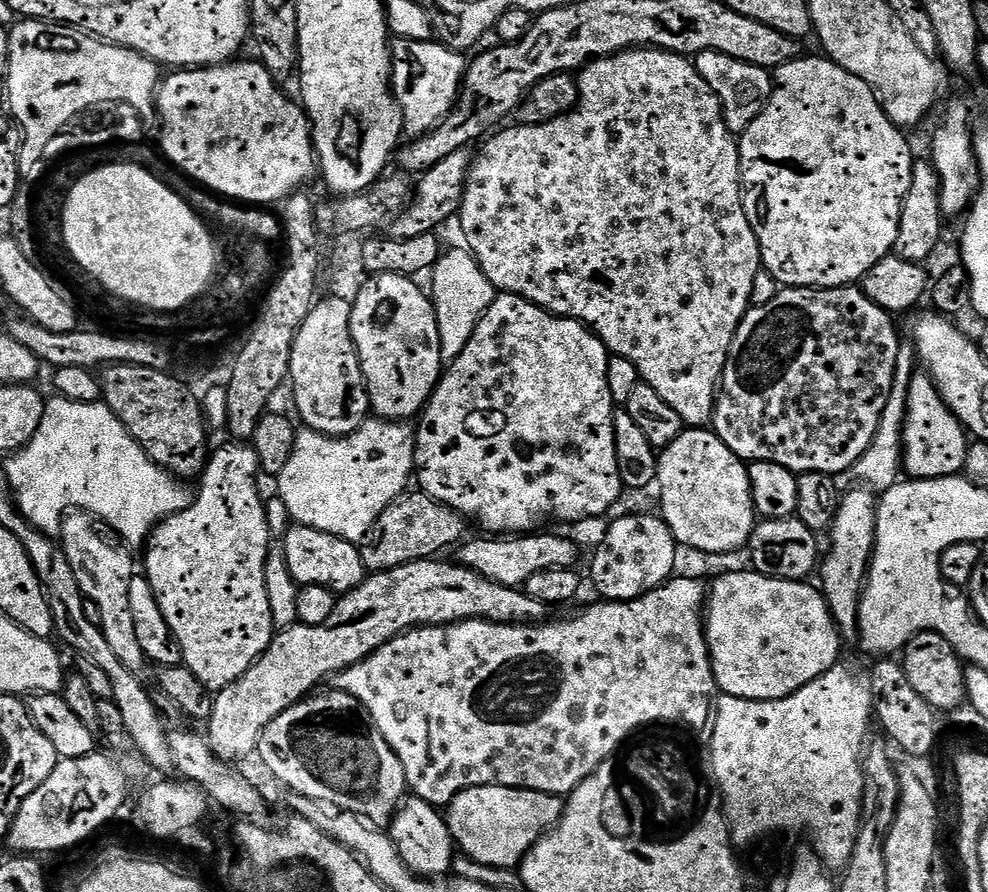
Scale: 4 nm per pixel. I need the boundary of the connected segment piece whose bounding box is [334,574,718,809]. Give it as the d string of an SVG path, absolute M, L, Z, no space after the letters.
M673 575L671 580L667 580L662 586L658 586L654 590L650 590L638 600L610 600L607 602L599 602L600 604L592 604L589 608L581 610L577 616L572 616L569 620L556 620L553 624L549 622L541 622L531 626L523 624L495 624L489 620L458 620L454 624L433 624L423 628L411 628L408 632L394 637L390 642L386 642L386 646L382 646L374 654L370 654L362 662L358 662L354 666L350 666L346 670L336 673L334 677L335 691L345 692L354 698L358 698L358 702L363 706L368 717L372 719L377 730L382 734L382 738L386 738L388 745L394 750L394 754L402 762L404 767L404 777L408 783L411 795L418 800L424 800L427 804L433 804L436 808L443 809L452 803L452 799L460 792L466 791L468 788L477 788L478 786L486 786L487 784L497 784L498 786L506 786L507 788L525 788L526 790L538 790L546 794L554 794L561 798L567 797L569 792L573 792L581 782L591 775L593 771L602 761L611 759L616 753L616 747L631 734L635 728L641 729L643 726L653 724L690 724L696 728L704 729L709 725L710 717L714 712L714 697L717 695L716 675L712 669L712 657L708 655L708 637L706 635L706 584L700 580L695 580L692 576Z

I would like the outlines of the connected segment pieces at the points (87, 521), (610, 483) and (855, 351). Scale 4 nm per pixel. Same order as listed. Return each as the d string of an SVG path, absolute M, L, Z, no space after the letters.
M79 510L69 511L60 528L58 543L70 562L70 570L74 570L74 578L78 578L78 586L84 599L98 606L99 626L107 644L114 650L114 655L122 661L122 666L140 674L146 667L146 661L142 654L142 645L134 631L134 614L130 611L130 582L134 575L132 556L128 553L131 551L124 546L115 548L114 545L107 544L96 533L96 527L97 521L88 513Z
M497 295L476 323L470 342L443 369L440 382L431 398L422 409L420 425L415 425L416 467L414 476L420 484L419 491L434 497L438 502L449 504L455 512L469 521L477 520L484 524L488 534L528 534L541 527L540 520L553 516L556 520L588 520L591 516L604 516L620 500L622 485L618 474L618 458L614 442L614 405L610 386L606 382L608 369L608 347L597 338L591 328L585 328L578 320L567 316L554 316L552 313L531 304L521 296Z
M856 286L842 288L789 288L777 291L770 302L749 307L748 313L741 318L728 351L728 361L724 363L724 372L720 376L716 393L716 409L712 411L711 427L725 446L733 454L745 462L765 460L778 462L778 466L786 466L794 473L825 472L834 477L844 472L872 445L876 430L880 425L880 415L884 403L892 389L892 382L896 377L896 359L902 355L900 340L896 337L896 328L892 325L893 317L886 310L882 310L875 302Z

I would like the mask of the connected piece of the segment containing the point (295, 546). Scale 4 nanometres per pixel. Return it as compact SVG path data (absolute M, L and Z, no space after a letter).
M300 522L297 528L296 525L289 527L283 542L286 566L300 586L326 586L337 594L343 594L357 588L365 578L366 569L360 557L360 549L353 541L331 536Z

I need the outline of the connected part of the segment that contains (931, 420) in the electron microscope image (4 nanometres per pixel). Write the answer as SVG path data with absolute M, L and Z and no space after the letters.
M913 375L912 383L908 386L908 394L912 399L909 399L908 410L904 415L902 443L902 468L913 480L959 476L964 471L964 463L968 457L970 440L964 425L956 419L953 412L939 403L927 404L924 400L916 400L916 396L924 396L932 391L932 382L927 375Z

